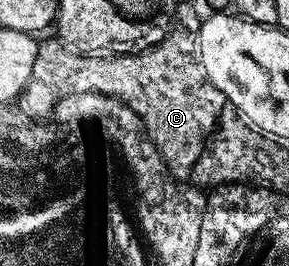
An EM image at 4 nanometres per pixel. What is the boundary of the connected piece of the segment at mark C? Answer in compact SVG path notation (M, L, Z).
M187 16L183 25L172 27L156 48L134 54L111 54L106 58L73 52L55 38L43 40L38 45L36 62L21 95L22 102L27 103L26 115L31 118L50 117L59 101L73 94L100 92L115 96L138 114L148 137L172 169L194 168L218 125L219 116L225 111L221 90L213 86L197 59L200 23L200 17Z

